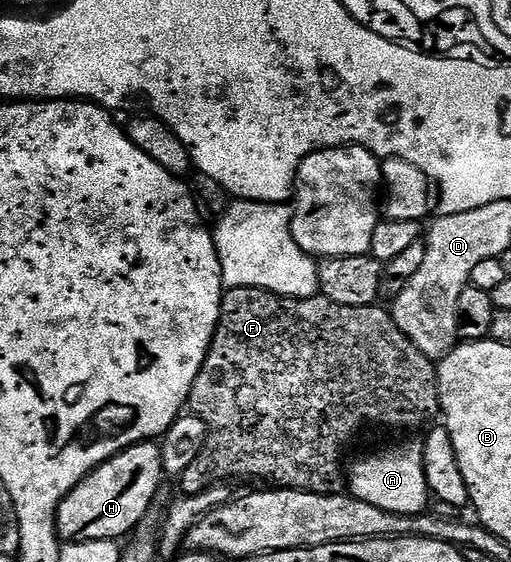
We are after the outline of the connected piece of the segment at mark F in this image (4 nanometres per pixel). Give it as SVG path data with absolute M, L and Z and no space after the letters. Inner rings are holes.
M238 287L227 288L220 301L220 320L216 331L212 335L212 343L204 358L202 369L198 377L194 377L192 392L188 395L187 406L194 414L208 426L208 436L204 442L202 453L178 477L180 491L185 495L197 495L207 487L223 484L224 479L265 479L265 484L275 485L289 491L309 491L319 495L338 495L346 487L346 463L344 467L344 446L363 429L364 423L377 423L380 427L389 427L392 431L404 431L407 427L420 427L427 419L441 414L440 410L440 377L438 367L431 359L427 359L398 329L392 320L391 310L380 308L380 305L371 307L351 307L338 305L338 301L330 301L324 295L317 294L309 299L292 299L262 288Z

